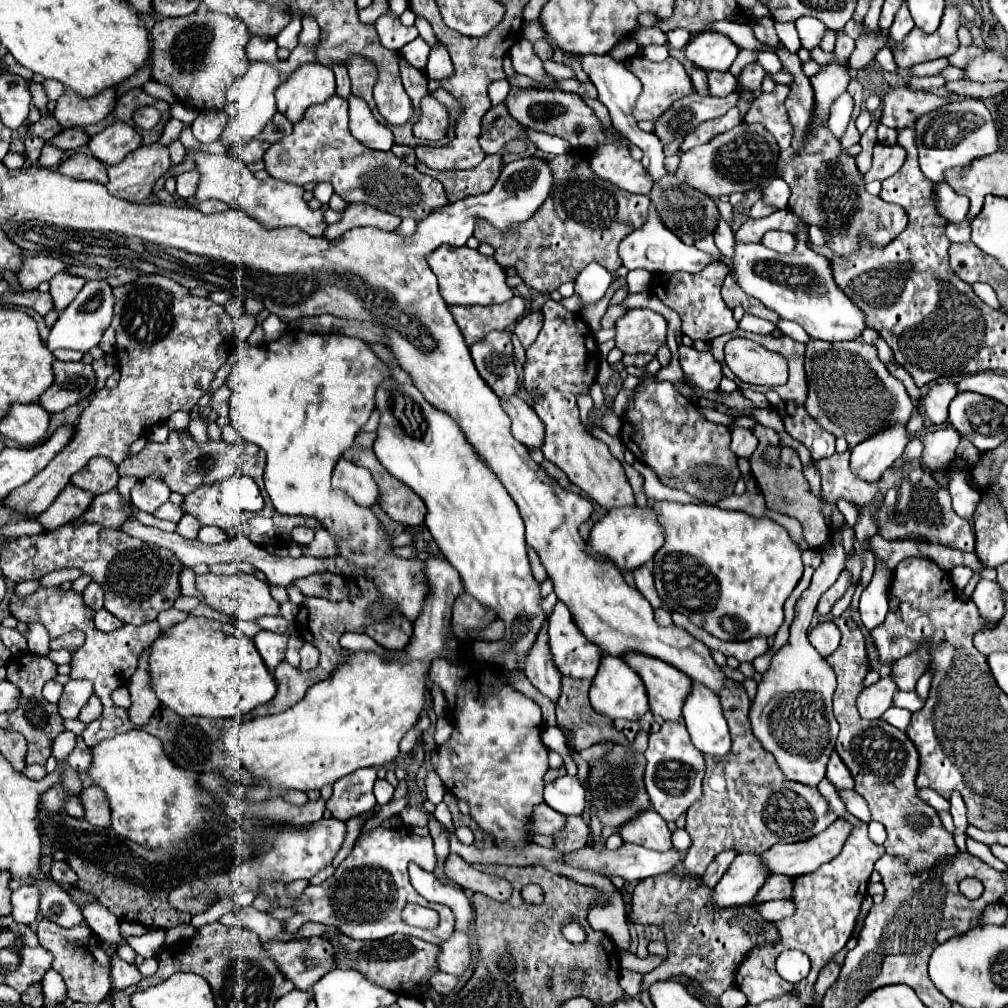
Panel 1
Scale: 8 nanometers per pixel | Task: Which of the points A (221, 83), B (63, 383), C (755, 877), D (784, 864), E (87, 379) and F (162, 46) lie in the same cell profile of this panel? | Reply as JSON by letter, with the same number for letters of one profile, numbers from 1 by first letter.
{"A":1,"B":2,"C":3,"D":4,"E":2,"F":1}

